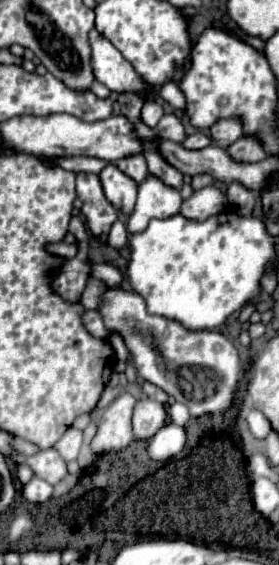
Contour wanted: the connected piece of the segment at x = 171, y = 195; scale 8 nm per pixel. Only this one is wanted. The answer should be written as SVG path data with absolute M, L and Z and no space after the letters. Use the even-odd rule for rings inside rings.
M152 173L138 185L136 209L128 221L128 233L140 233L146 229L152 217L172 217L180 211L180 191L166 185Z

